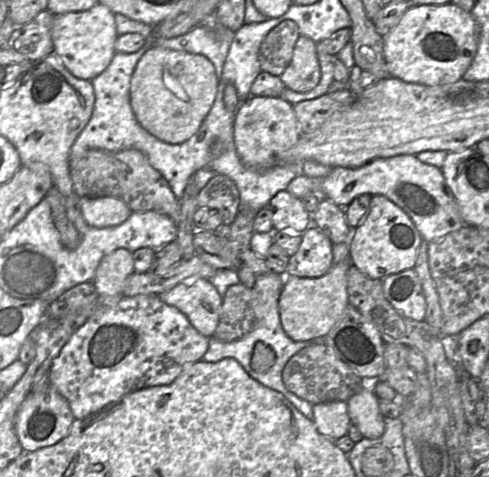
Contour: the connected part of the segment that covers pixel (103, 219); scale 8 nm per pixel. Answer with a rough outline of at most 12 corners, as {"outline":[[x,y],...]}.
{"outline":[[81,197],[90,227],[117,226],[132,213],[117,197]]}

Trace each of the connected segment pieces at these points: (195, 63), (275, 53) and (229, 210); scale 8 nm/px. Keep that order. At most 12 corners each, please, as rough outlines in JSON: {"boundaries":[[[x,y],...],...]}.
{"boundaries":[[[153,45],[130,82],[150,134],[191,138],[218,78],[201,54]],[[284,20],[259,49],[261,71],[279,77],[290,63],[299,27]],[[216,173],[196,195],[197,206],[219,211],[230,226],[240,194],[228,176]]]}

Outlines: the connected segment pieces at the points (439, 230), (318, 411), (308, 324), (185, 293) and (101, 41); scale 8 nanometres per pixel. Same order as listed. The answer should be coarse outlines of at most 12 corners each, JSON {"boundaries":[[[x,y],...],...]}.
{"boundaries":[[[415,155],[379,158],[286,190],[343,209],[383,195],[427,243],[467,225],[442,170]],[[346,401],[314,404],[313,422],[336,440],[351,424]],[[350,260],[318,278],[286,276],[279,298],[294,341],[325,335],[348,303]],[[209,279],[158,297],[213,337],[223,298]],[[114,13],[54,15],[53,53],[75,77],[92,80],[110,64]]]}

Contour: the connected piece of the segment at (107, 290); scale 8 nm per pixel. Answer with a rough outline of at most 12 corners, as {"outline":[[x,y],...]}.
{"outline":[[133,252],[104,256],[93,280],[104,305],[117,303],[135,272]]}

